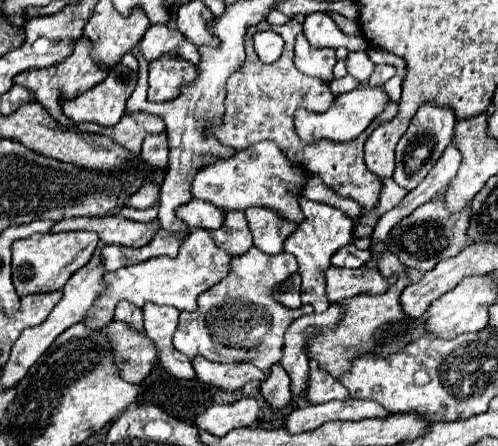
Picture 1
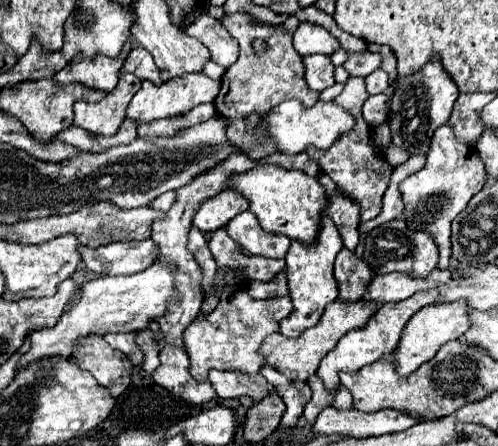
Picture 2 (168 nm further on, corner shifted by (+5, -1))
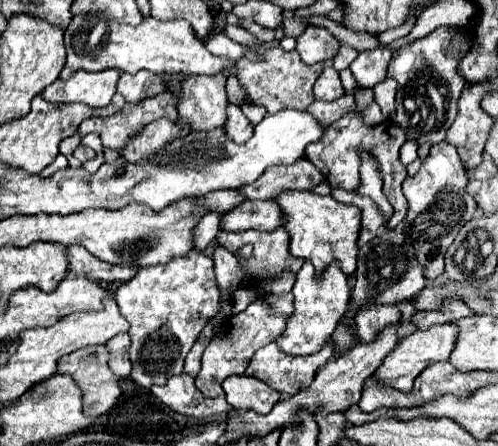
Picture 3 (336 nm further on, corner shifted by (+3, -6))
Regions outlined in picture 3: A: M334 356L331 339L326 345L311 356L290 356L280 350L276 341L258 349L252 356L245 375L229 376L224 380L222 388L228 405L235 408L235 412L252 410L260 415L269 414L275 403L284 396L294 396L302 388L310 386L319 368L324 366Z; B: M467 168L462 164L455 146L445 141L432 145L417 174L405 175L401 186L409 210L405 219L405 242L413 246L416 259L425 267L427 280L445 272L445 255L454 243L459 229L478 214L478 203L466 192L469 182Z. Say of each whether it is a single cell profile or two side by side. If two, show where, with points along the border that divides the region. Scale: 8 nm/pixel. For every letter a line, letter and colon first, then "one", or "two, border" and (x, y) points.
A: two, border (245, 375), (258, 377), (284, 395)
B: one

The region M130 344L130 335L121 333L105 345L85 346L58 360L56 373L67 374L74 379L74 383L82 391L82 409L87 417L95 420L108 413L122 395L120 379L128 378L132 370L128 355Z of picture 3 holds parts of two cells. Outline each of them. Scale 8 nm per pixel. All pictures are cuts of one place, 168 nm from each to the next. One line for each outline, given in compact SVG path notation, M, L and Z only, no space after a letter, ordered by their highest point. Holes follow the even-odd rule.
M127 333L114 336L114 338L105 344L109 353L110 370L119 379L126 379L131 374L132 363L128 355L130 344L130 335Z
M105 345L85 346L67 356L62 356L57 362L56 373L67 374L74 379L82 391L83 414L93 420L109 412L122 395L120 379L109 367L109 353Z

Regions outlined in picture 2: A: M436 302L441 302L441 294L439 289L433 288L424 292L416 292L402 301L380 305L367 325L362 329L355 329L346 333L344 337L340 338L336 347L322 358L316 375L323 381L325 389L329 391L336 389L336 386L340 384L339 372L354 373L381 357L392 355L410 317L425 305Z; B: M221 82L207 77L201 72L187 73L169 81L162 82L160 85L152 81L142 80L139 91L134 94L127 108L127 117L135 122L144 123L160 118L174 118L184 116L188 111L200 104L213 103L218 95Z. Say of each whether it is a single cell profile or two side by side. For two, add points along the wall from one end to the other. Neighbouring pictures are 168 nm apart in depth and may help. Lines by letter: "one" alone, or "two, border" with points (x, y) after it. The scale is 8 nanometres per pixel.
A: one
B: one

